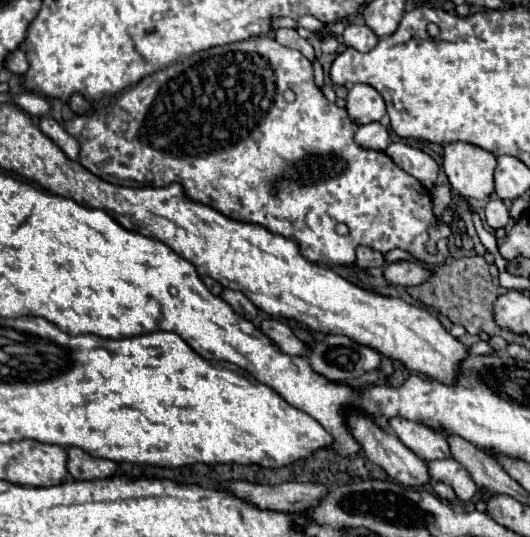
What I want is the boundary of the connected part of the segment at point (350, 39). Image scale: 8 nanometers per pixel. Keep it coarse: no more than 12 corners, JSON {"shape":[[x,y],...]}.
{"shape":[[351,24],[343,40],[359,52],[369,52],[377,36],[367,26]]}

